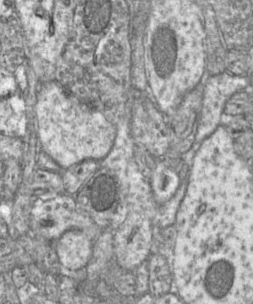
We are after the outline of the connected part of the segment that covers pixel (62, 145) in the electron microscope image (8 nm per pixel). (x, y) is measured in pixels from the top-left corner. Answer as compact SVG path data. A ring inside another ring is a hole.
M55 81L41 83L34 116L40 149L65 170L87 159L100 161L113 146L115 126L100 111L69 94Z

